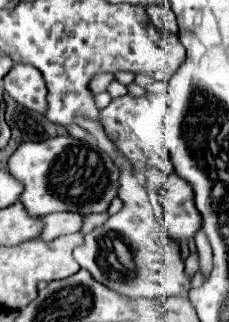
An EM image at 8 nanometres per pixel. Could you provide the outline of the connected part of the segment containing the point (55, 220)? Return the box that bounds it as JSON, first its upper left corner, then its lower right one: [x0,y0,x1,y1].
[38,212,82,240]

